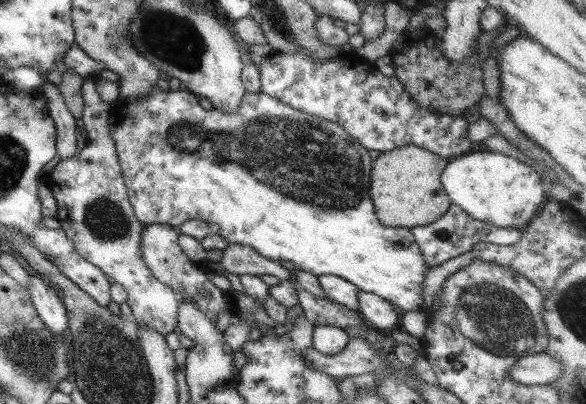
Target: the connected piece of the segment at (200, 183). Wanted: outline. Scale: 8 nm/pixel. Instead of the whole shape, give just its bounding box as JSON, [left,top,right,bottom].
[109,83,428,311]

